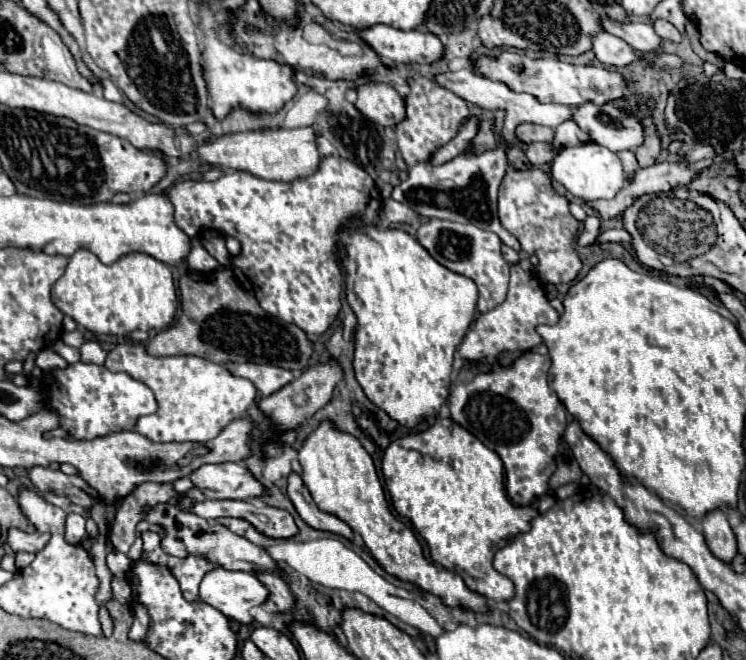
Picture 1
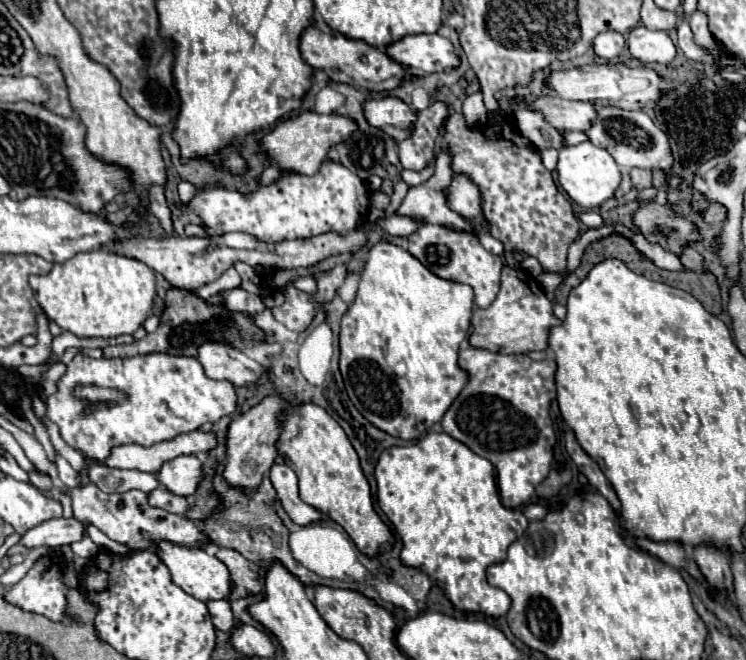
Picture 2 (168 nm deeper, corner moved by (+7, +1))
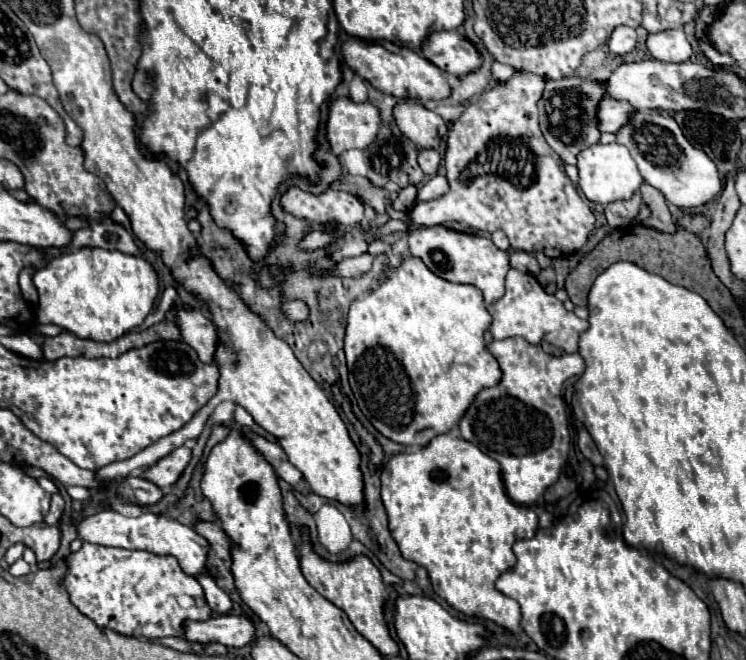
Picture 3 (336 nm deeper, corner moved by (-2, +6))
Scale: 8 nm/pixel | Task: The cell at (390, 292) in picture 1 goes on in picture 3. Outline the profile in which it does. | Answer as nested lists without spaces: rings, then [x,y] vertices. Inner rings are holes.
[[[405,257],[397,267],[387,265],[385,273],[387,279],[349,309],[345,333],[349,383],[361,411],[379,433],[401,445],[427,445],[435,435],[449,433],[459,423],[459,417],[483,387],[499,383],[499,365],[483,339],[491,325],[491,315],[475,285],[441,279],[419,257]]]

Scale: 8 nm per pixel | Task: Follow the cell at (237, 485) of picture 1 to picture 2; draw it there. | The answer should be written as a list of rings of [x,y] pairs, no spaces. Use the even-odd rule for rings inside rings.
[[[192,454],[178,456],[170,462],[164,462],[162,470],[158,470],[156,478],[172,494],[188,498],[196,492],[196,486],[200,484],[200,478],[202,478],[200,460]]]

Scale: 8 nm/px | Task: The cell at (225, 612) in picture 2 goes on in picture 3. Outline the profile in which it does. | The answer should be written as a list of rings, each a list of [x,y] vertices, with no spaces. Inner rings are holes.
[[[209,575],[197,577],[197,581],[201,583],[201,587],[203,587],[203,591],[205,591],[205,599],[207,599],[209,607],[211,607],[215,613],[223,615],[223,613],[231,611],[233,603],[231,603],[229,595],[227,595],[223,589],[219,589],[219,587],[215,585],[215,581],[213,581]]]

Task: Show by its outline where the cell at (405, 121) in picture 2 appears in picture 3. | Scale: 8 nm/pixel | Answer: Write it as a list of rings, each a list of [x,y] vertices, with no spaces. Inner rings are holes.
[[[415,101],[397,103],[393,109],[393,117],[399,131],[417,147],[439,147],[441,135],[447,133],[445,121],[437,113]]]

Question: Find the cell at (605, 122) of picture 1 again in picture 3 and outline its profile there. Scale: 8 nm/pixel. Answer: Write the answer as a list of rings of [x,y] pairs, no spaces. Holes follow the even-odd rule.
[[[635,111],[631,119],[615,133],[615,137],[619,145],[629,149],[643,179],[657,187],[673,205],[701,207],[721,191],[721,179],[715,163],[683,137],[673,117],[657,111]]]

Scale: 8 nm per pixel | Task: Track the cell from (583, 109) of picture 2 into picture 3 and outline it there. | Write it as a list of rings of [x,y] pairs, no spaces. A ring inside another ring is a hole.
[[[603,97],[597,105],[597,127],[599,131],[607,131],[607,133],[615,133],[617,129],[621,129],[627,123],[627,117],[631,117],[635,109],[631,105],[627,105],[627,101],[615,101],[611,97]]]

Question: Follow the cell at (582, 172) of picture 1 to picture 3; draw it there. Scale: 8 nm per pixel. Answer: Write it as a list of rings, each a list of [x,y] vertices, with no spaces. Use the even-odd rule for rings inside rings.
[[[595,143],[583,149],[577,155],[577,169],[579,169],[579,189],[585,193],[585,197],[591,203],[599,203],[599,205],[607,205],[619,199],[629,199],[643,183],[643,177],[633,157],[623,145],[617,145],[617,143],[611,143],[611,145]]]

